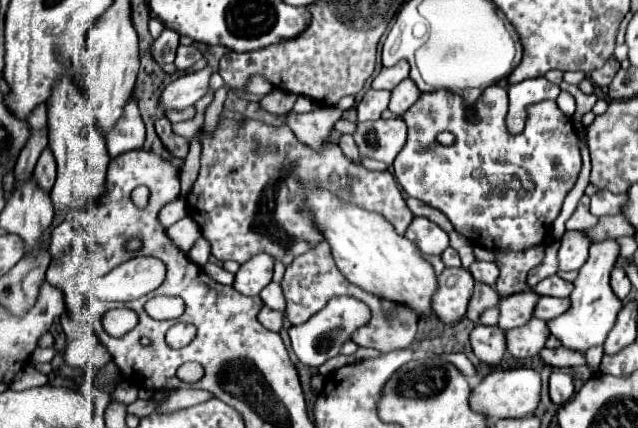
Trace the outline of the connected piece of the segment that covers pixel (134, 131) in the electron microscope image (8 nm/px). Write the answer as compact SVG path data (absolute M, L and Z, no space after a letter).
M131 94L131 98L127 100L127 106L123 106L123 118L117 122L115 130L111 130L105 142L111 158L117 158L119 154L129 150L139 150L143 146L145 124L141 120L135 94Z

